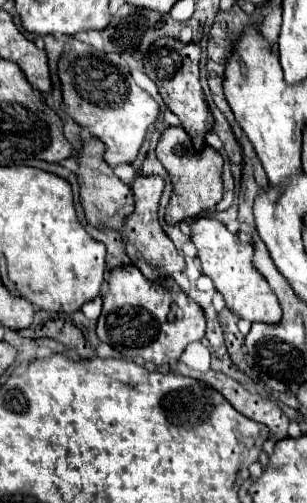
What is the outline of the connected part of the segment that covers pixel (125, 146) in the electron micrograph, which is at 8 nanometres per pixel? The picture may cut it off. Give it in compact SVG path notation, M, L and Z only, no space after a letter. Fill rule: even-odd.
M78 39L66 41L58 61L58 77L62 85L64 111L106 145L104 161L108 165L132 163L144 143L148 125L156 121L160 111L150 93L140 89L132 77L122 77L118 65L112 63L106 53L96 51Z

